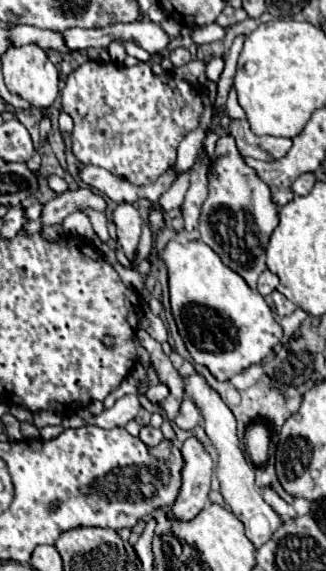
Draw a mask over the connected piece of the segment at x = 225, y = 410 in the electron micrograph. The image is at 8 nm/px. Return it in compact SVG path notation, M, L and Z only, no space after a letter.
M193 375L185 379L185 391L195 399L195 403L201 407L203 411L203 419L205 419L205 431L219 455L217 459L217 477L221 483L221 493L227 501L227 505L231 507L233 515L241 519L241 523L245 525L245 535L253 541L255 547L261 547L263 543L269 541L269 537L283 525L281 517L277 515L275 509L271 509L263 499L261 499L261 489L255 485L255 475L251 465L245 461L239 443L237 443L237 431L235 431L235 417L229 411L229 407L221 401L221 397L217 395L217 391L213 391L205 379L201 375Z

